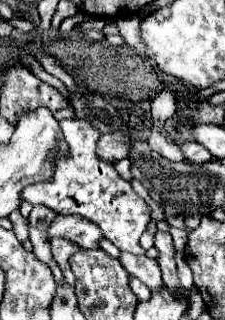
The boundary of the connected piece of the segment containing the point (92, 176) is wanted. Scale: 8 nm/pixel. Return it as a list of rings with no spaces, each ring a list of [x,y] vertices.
[[[62,119],[60,121],[64,139],[70,147],[66,157],[56,157],[56,171],[50,183],[34,183],[22,191],[22,199],[32,205],[46,205],[58,215],[80,215],[94,225],[98,225],[106,239],[110,239],[120,251],[134,255],[144,255],[138,239],[150,221],[150,207],[142,197],[138,197],[130,185],[124,181],[112,163],[96,157],[96,141],[100,131],[82,119]]]

